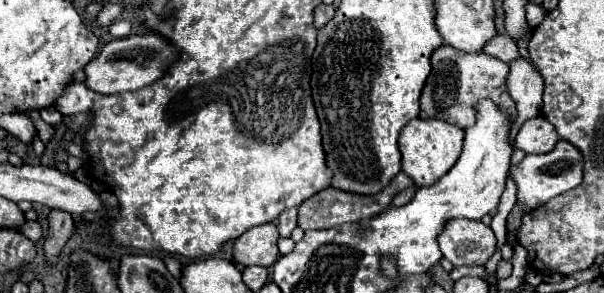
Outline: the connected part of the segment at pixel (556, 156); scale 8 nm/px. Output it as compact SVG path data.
M560 140L556 144L556 148L548 154L540 154L540 156L526 156L520 164L512 166L510 174L518 186L518 202L524 208L538 208L540 204L548 202L550 198L568 192L572 188L576 188L582 182L582 168L584 168L584 158L582 152L578 148L574 148L574 144Z

